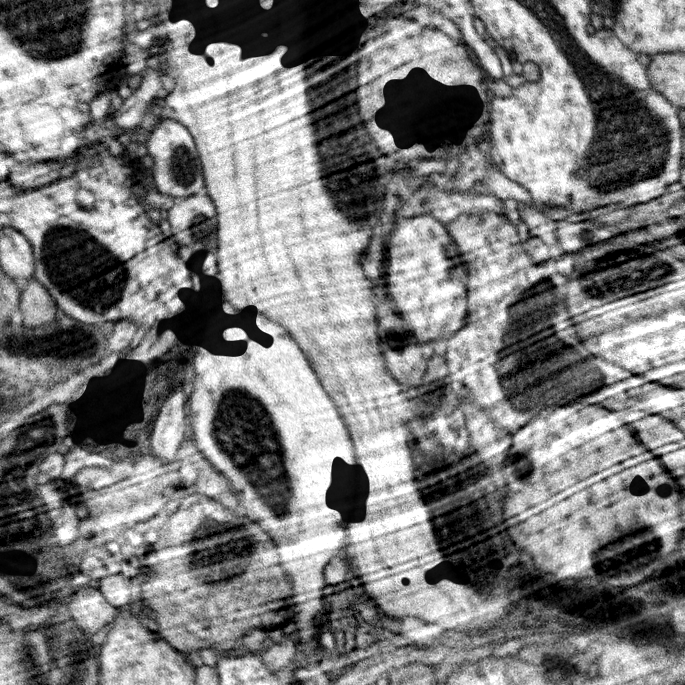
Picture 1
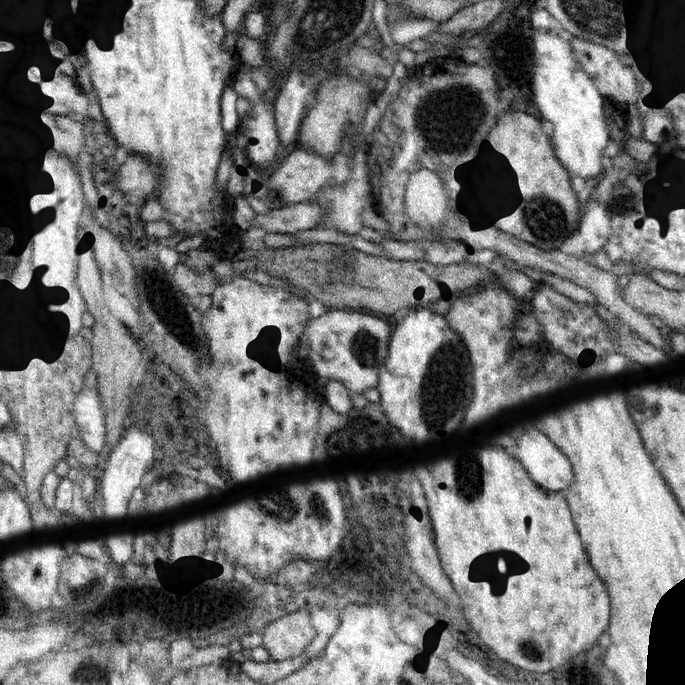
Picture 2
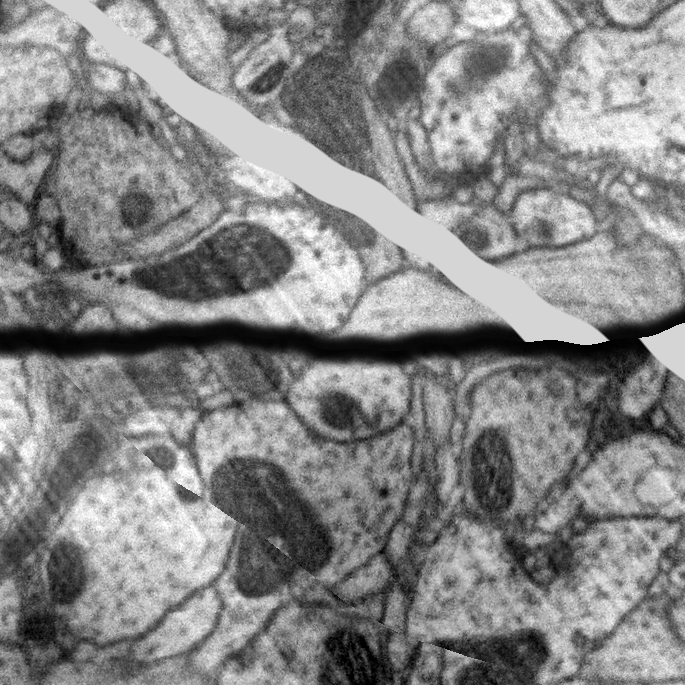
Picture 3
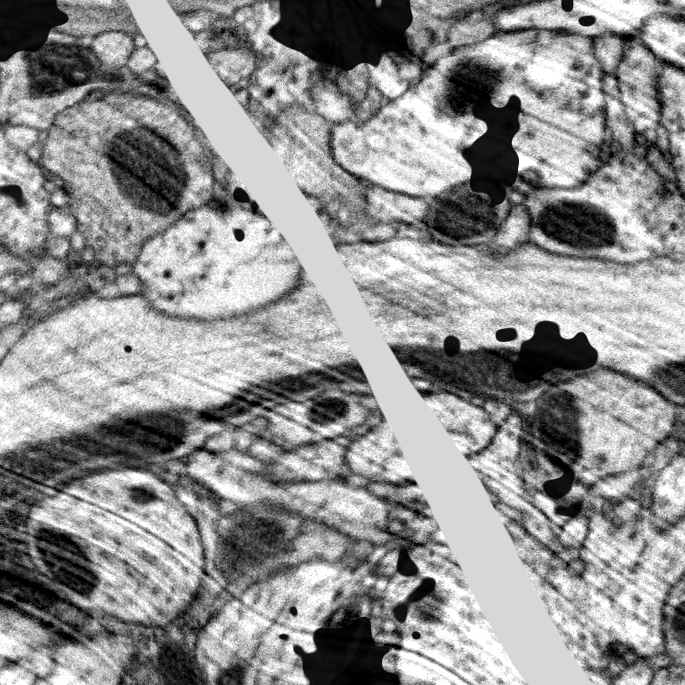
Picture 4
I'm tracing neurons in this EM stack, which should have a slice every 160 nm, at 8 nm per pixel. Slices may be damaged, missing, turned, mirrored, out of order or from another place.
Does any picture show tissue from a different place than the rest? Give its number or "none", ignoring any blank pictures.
none

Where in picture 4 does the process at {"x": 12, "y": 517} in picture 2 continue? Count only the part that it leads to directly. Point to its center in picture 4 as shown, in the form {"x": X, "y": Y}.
{"x": 116, "y": 49}

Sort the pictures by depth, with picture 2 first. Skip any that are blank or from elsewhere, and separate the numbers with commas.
2, 3, 1, 4

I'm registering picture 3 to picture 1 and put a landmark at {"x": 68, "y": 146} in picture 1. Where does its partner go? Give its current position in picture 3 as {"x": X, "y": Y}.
{"x": 597, "y": 106}

